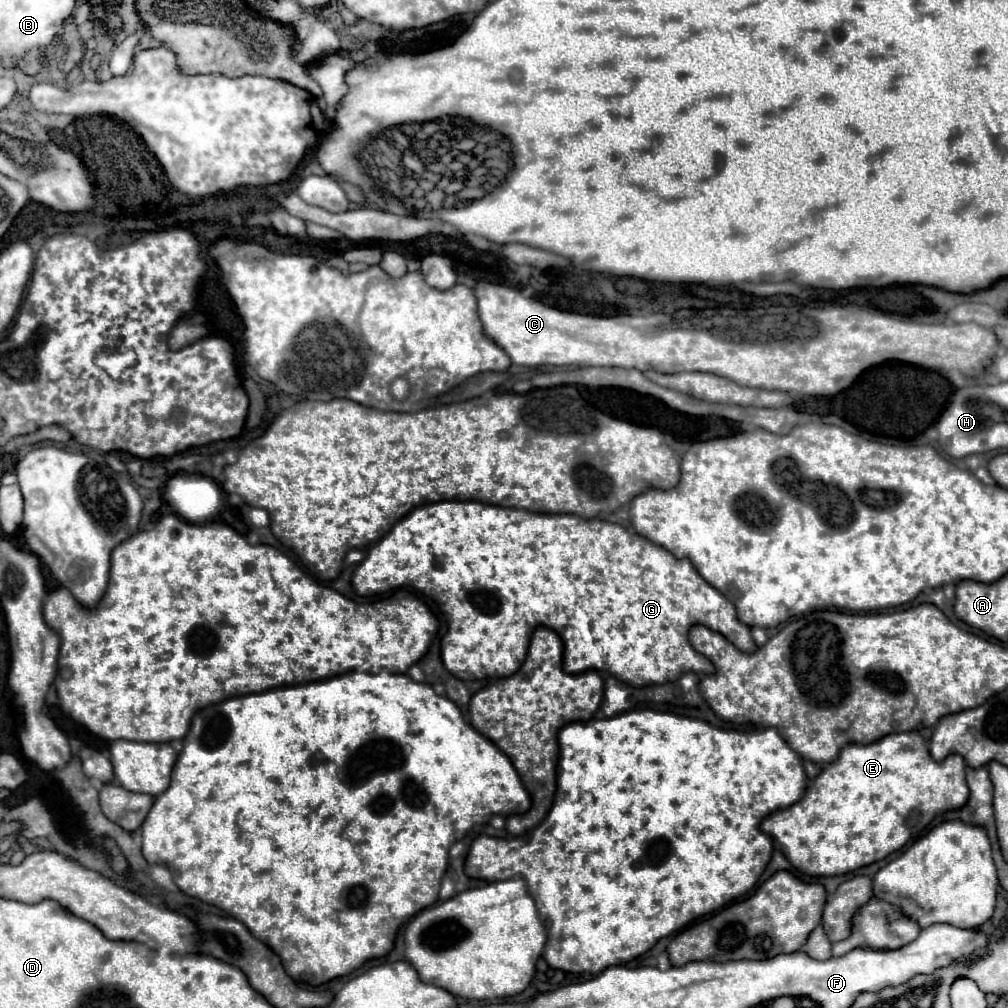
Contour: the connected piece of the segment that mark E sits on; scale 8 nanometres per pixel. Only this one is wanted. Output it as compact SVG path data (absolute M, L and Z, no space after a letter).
M916 730L886 734L872 744L846 744L796 804L766 816L760 828L780 844L800 872L846 874L906 846L938 812L962 808L970 794L964 772L966 764L960 754L936 762Z

